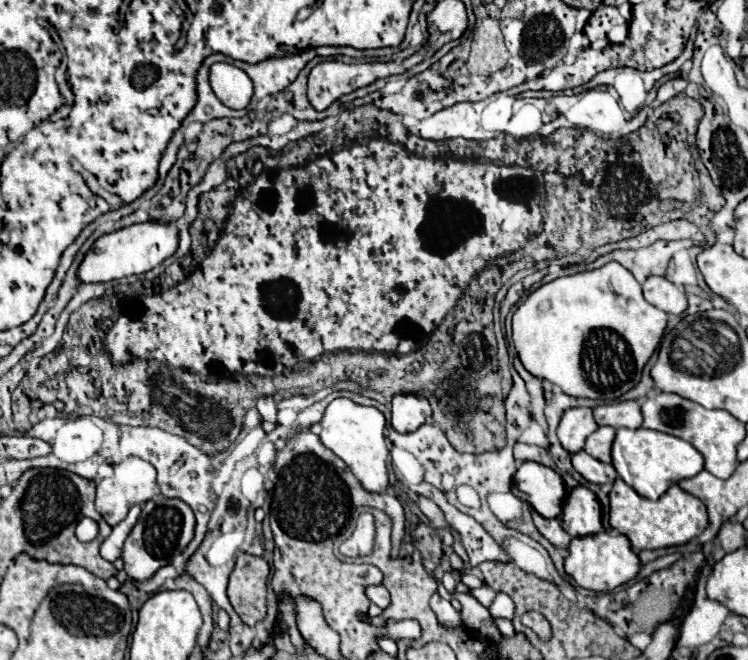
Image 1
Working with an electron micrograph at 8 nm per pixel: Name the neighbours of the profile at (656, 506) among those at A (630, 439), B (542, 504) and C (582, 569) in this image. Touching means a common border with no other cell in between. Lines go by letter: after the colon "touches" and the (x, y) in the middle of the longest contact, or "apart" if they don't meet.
A: touches (642, 495)
B: apart
C: touches (629, 540)

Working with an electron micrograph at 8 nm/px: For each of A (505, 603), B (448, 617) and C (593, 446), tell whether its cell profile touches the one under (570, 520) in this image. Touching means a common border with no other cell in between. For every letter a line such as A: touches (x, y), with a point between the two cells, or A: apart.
A: apart
B: apart
C: apart

